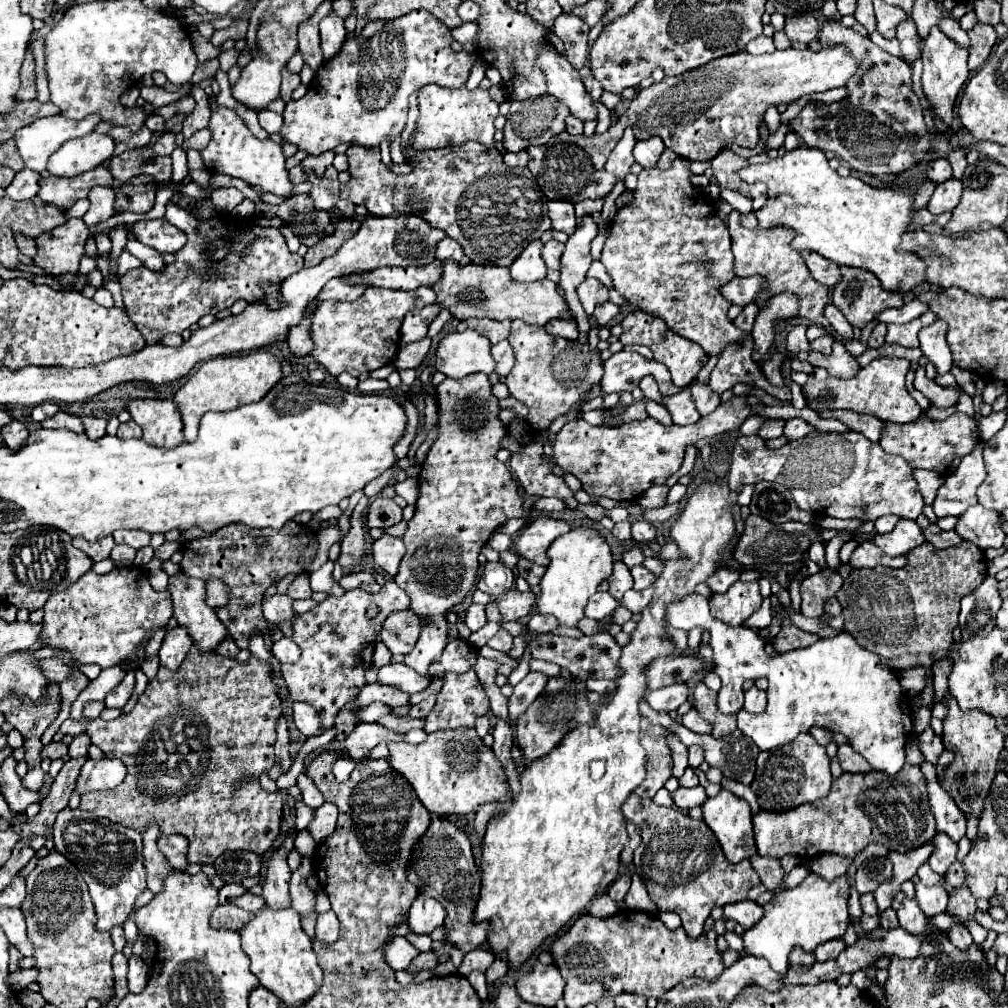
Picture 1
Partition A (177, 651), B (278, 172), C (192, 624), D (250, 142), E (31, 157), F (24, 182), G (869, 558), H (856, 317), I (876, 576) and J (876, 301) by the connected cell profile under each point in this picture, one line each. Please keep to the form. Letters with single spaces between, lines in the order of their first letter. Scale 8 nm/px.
A
B D
C
E
F
G
H J
I

